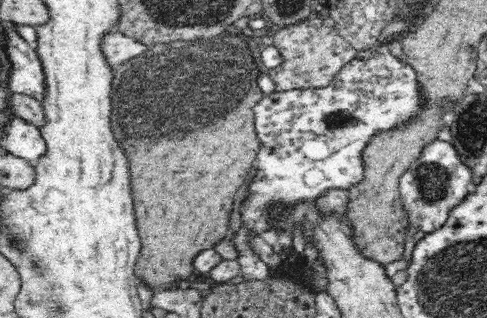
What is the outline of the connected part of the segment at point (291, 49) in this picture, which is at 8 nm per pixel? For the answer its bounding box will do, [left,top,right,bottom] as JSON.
[265,17,358,91]

